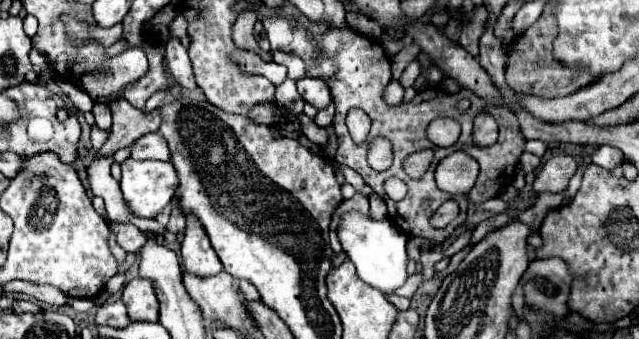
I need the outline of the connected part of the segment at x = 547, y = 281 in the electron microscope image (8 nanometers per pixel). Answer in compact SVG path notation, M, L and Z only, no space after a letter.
M562 258L532 260L524 272L524 280L524 296L528 304L558 316L566 316L570 312L568 296L574 274L570 274Z

